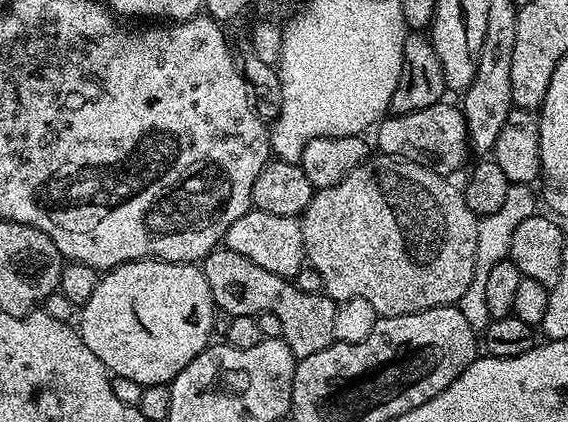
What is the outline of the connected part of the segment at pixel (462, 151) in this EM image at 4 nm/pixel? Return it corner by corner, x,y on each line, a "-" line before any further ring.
441,102
434,106
426,106
426,110
418,110
411,112
405,116
395,114
389,115
380,121
376,132
376,144
381,148
383,155
388,158
403,158
412,161
413,164
420,164
424,168
428,168
431,172
438,173
439,176
448,178
456,172
464,164
464,159
470,156
468,146
468,131
466,130
466,122
464,121
464,113
459,107
456,108
449,102

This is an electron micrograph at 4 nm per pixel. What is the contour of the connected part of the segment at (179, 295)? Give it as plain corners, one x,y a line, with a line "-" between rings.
135,260
101,275
94,294
79,309
82,342
107,366
112,376
134,378
139,384
168,384
213,339
212,320
218,309
212,302
206,274
199,263
175,264
169,260

